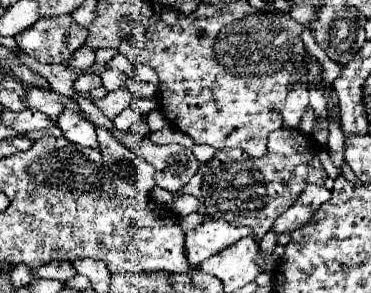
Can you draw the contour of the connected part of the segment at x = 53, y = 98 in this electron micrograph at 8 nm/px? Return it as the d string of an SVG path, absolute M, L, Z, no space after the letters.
M31 87L29 89L29 97L27 97L27 105L35 111L41 111L45 117L49 117L49 121L57 121L57 117L63 113L63 111L73 111L77 115L81 115L83 119L89 119L81 107L77 105L77 101L73 101L71 97L67 95L61 95L61 93L55 93L55 91L47 91L47 89L39 89L39 87Z

